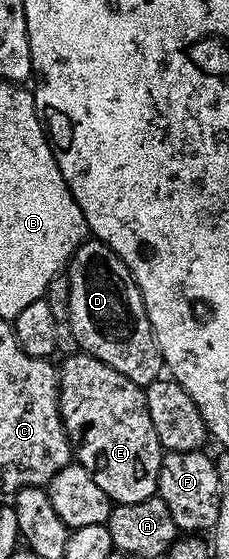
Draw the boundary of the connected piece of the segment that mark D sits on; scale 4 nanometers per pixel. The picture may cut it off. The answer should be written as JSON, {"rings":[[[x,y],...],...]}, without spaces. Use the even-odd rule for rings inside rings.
{"rings":[[[86,240],[70,258],[69,328],[75,332],[78,347],[115,368],[119,376],[127,376],[136,386],[149,386],[162,377],[163,363],[159,344],[153,335],[151,320],[145,311],[145,301],[139,292],[133,273],[119,260],[107,244]]]}

